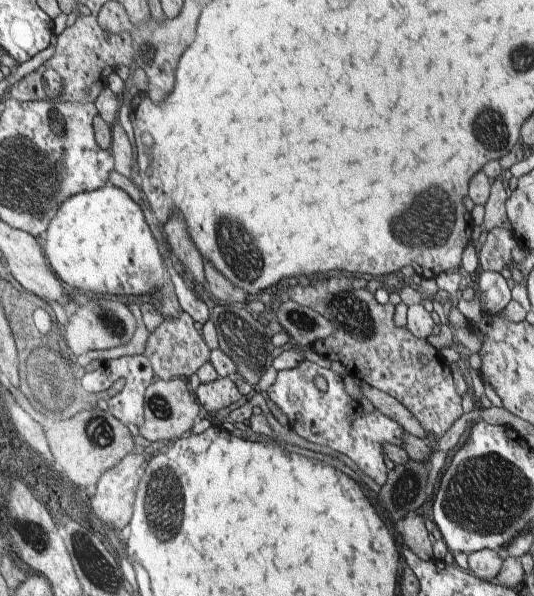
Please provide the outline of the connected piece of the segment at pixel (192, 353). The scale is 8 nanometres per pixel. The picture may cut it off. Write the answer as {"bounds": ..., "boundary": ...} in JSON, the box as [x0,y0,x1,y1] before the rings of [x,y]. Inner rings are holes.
{"bounds":[143,312,211,381],"boundary":[[[182,312],[178,319],[167,318],[153,333],[149,334],[143,354],[150,360],[156,378],[164,381],[172,378],[190,377],[197,373],[199,367],[209,361],[211,349],[194,327],[194,319]]]}

